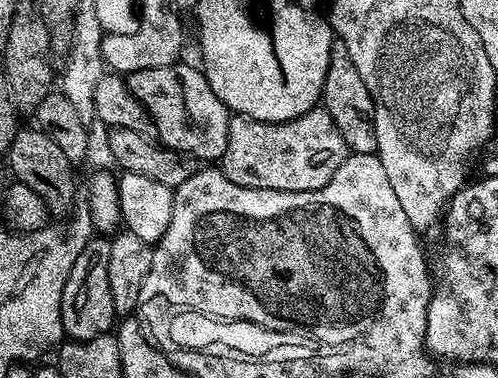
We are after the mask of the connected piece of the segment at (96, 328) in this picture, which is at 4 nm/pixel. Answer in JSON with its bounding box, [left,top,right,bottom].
[60,237,116,343]

